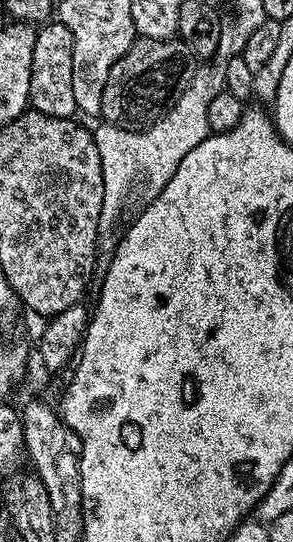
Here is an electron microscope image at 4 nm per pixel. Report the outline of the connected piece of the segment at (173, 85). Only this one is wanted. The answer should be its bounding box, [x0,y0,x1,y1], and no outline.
[100,37,197,129]

